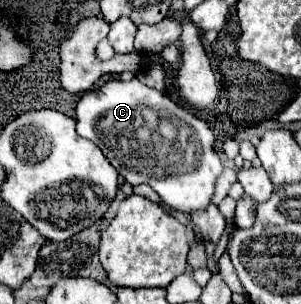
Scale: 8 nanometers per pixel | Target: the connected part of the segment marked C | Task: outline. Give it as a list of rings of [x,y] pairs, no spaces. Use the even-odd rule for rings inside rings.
[[[134,77],[132,81],[108,81],[104,87],[84,93],[76,105],[76,131],[78,135],[96,143],[106,159],[114,165],[114,169],[130,185],[148,183],[168,207],[192,215],[206,211],[206,207],[210,205],[216,179],[224,169],[214,149],[214,133],[202,119],[178,107],[174,101],[168,99],[166,93],[146,87],[138,77]],[[168,127],[178,127],[174,139],[168,139]]]

